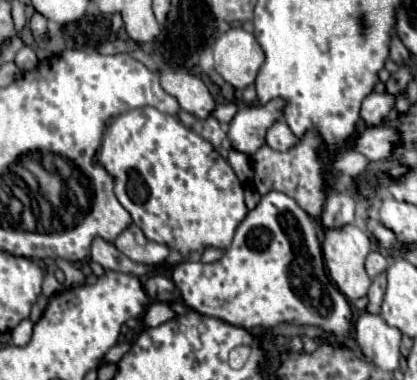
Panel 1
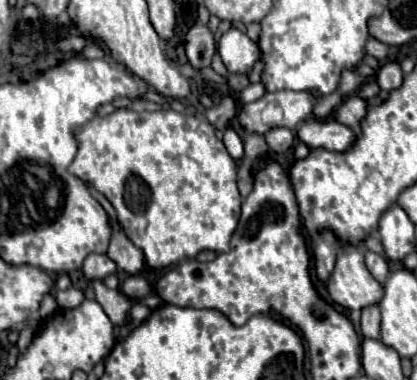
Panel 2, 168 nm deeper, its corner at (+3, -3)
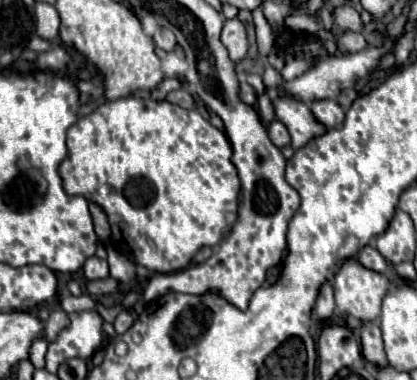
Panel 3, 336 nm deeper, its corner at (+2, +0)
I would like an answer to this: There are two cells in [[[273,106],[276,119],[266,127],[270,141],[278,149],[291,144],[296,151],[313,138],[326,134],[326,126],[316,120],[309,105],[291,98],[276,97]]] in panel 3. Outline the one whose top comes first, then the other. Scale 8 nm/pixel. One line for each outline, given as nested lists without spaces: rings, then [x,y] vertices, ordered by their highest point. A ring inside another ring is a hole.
[[[276,97],[273,106],[276,118],[288,128],[294,151],[303,148],[313,138],[326,134],[326,126],[316,120],[309,105],[291,98]]]
[[[276,118],[266,127],[270,141],[273,142],[278,149],[282,149],[284,146],[291,144],[291,136],[290,133],[288,133],[288,128],[286,128],[281,120]]]

